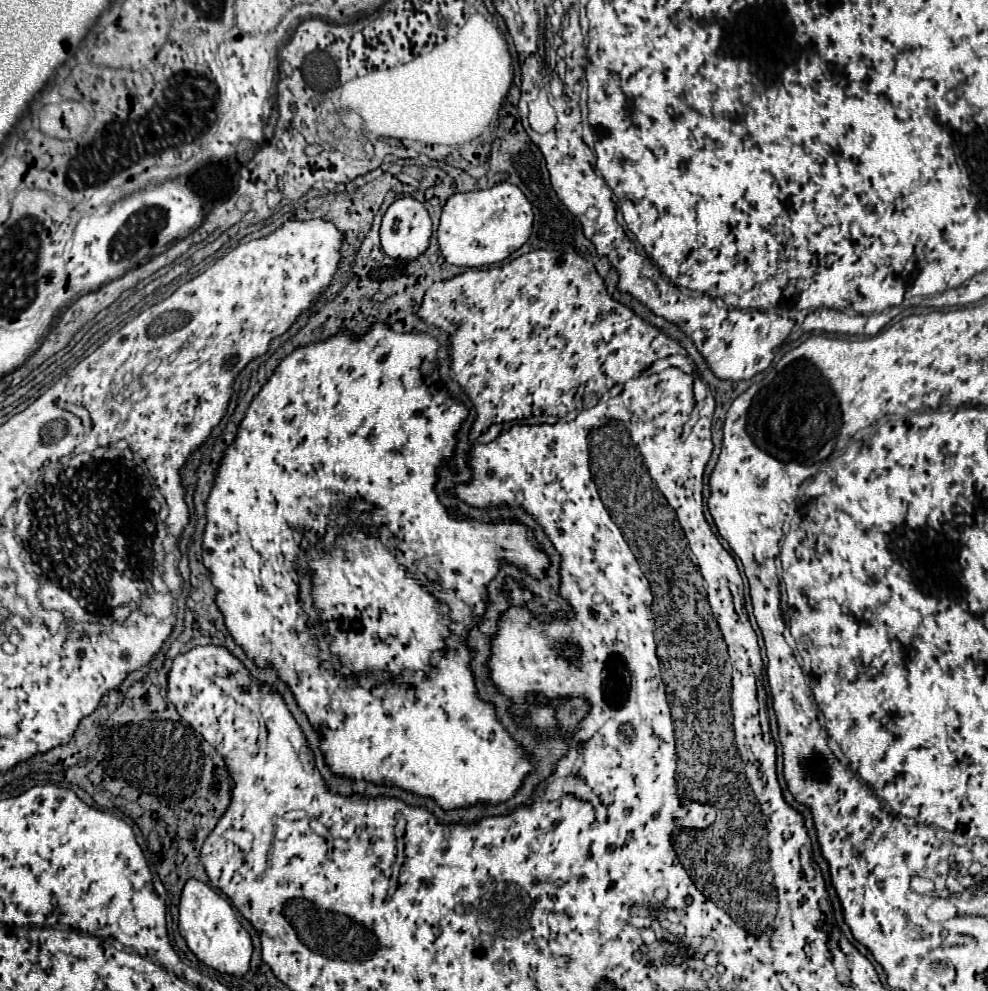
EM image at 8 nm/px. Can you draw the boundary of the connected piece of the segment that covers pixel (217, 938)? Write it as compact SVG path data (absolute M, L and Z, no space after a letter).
M190 879L184 885L182 899L180 899L180 935L184 937L188 949L208 967L228 973L228 975L246 975L250 957L252 957L252 937L240 925L230 907L228 899L218 895L210 885Z

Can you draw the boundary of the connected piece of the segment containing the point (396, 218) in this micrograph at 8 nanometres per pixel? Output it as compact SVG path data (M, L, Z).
M400 197L394 201L380 227L382 249L392 259L418 259L430 245L432 219L426 207L414 197Z

